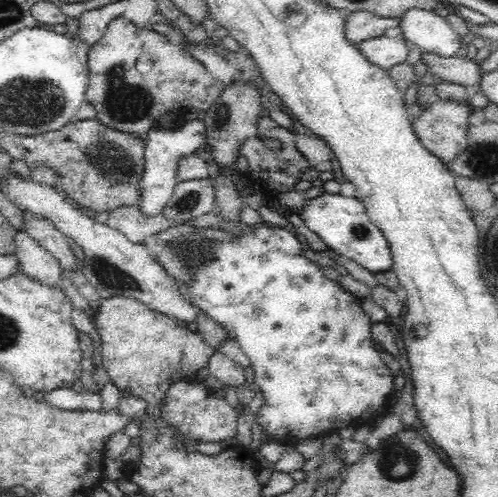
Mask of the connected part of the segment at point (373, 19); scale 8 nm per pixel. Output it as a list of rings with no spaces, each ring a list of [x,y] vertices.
[[[366,10],[346,13],[344,34],[346,39],[357,44],[369,38],[378,38],[383,34],[385,27],[392,23],[395,22],[385,21]]]

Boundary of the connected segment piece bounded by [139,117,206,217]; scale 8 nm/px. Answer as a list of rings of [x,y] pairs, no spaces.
[[[203,117],[196,120],[186,121],[174,129],[164,129],[157,125],[149,130],[144,137],[146,144],[145,169],[140,180],[141,197],[140,212],[152,217],[159,216],[164,208],[166,200],[172,196],[173,188],[178,183],[176,180],[178,162],[186,156],[199,153],[205,146],[206,127]]]

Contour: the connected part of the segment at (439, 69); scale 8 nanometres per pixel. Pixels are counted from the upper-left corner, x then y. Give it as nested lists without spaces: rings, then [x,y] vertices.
[[[405,41],[412,54],[412,59],[420,58],[439,81],[454,83],[468,88],[471,92],[478,90],[481,75],[480,65],[466,56],[453,55],[442,57],[430,52],[419,50],[410,41]]]

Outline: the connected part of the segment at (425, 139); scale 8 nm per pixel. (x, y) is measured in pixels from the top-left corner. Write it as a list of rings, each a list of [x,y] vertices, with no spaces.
[[[442,100],[421,110],[420,117],[412,122],[418,141],[445,166],[450,165],[467,148],[468,116],[470,105]]]

